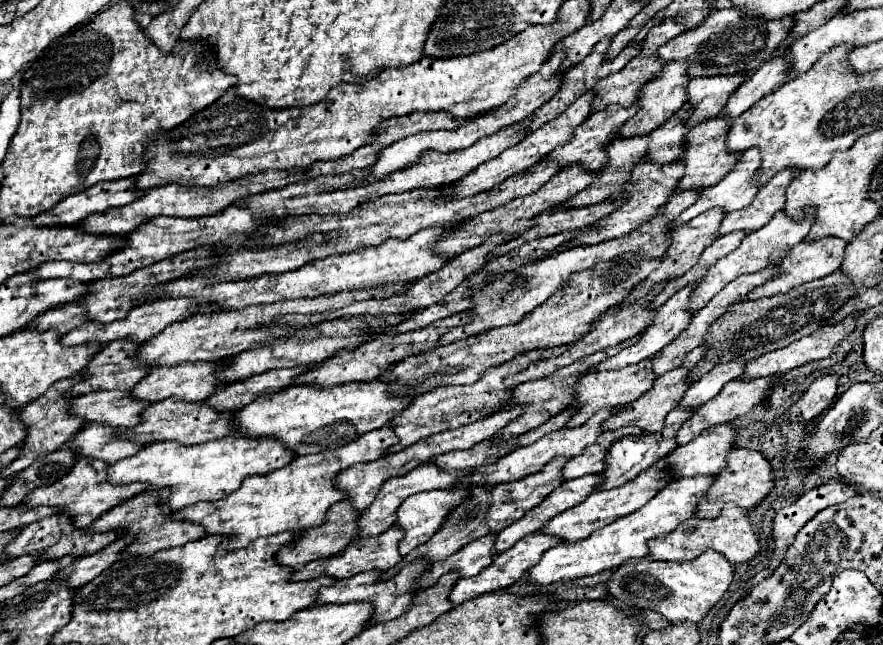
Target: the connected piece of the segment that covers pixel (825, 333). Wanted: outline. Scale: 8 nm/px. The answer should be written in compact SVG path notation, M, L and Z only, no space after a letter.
M846 316L846 318L840 320L838 324L820 326L816 332L812 332L812 334L808 334L808 336L804 336L804 338L800 338L800 340L796 340L796 342L784 346L784 348L774 350L774 352L768 352L768 354L764 354L764 356L760 356L760 358L748 362L748 364L744 366L744 374L742 374L740 378L744 378L744 380L752 380L752 378L778 376L778 374L784 374L784 372L788 372L788 370L792 370L792 368L796 368L796 366L806 364L806 362L822 360L822 358L830 356L832 352L836 352L838 344L840 344L840 342L854 330L854 326L856 326L856 316Z

